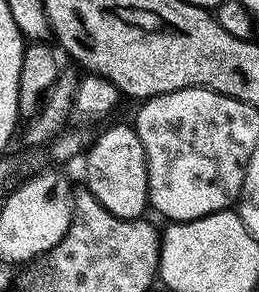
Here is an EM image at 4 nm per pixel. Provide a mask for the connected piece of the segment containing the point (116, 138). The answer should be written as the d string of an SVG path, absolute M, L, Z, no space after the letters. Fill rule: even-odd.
M132 124L113 125L110 129L103 130L94 141L92 138L91 144L84 154L84 161L84 188L91 195L95 195L95 199L99 199L99 203L103 203L103 207L107 207L107 211L111 211L111 215L115 215L119 219L135 221L144 214L141 212L146 212L149 204L147 163L143 143Z

